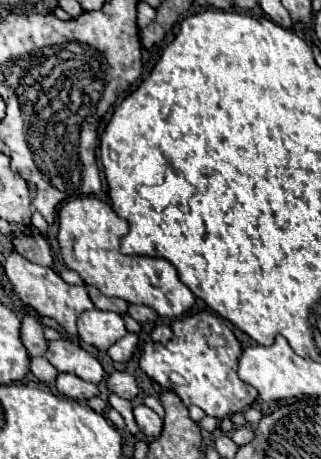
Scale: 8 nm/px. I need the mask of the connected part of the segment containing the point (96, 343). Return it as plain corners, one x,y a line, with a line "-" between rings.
88,310
78,318
78,336
84,344
106,352
122,336
126,336
126,326
120,314
104,310

